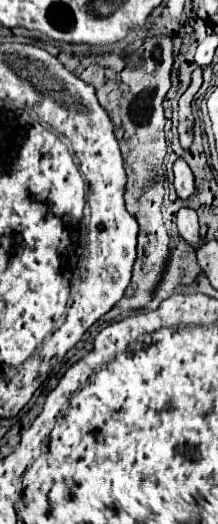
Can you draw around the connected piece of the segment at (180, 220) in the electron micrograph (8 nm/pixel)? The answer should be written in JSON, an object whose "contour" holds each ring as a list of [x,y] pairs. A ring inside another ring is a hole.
{"contour":[[[182,207],[176,215],[176,225],[178,225],[178,231],[180,235],[198,249],[198,241],[200,241],[200,235],[198,235],[198,213],[190,207]]]}

